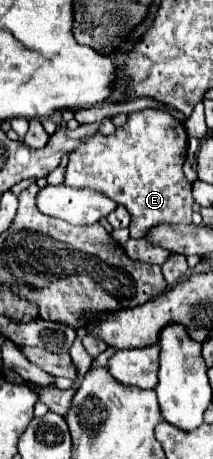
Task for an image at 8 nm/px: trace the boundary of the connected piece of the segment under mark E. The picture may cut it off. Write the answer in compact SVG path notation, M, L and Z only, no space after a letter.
M146 108L132 112L124 126L116 128L114 134L92 134L72 154L66 168L66 184L74 188L102 190L114 202L122 204L131 215L130 238L144 238L150 228L160 224L190 224L192 222L192 184L186 180L182 166L186 158L186 130L172 114L160 108Z

